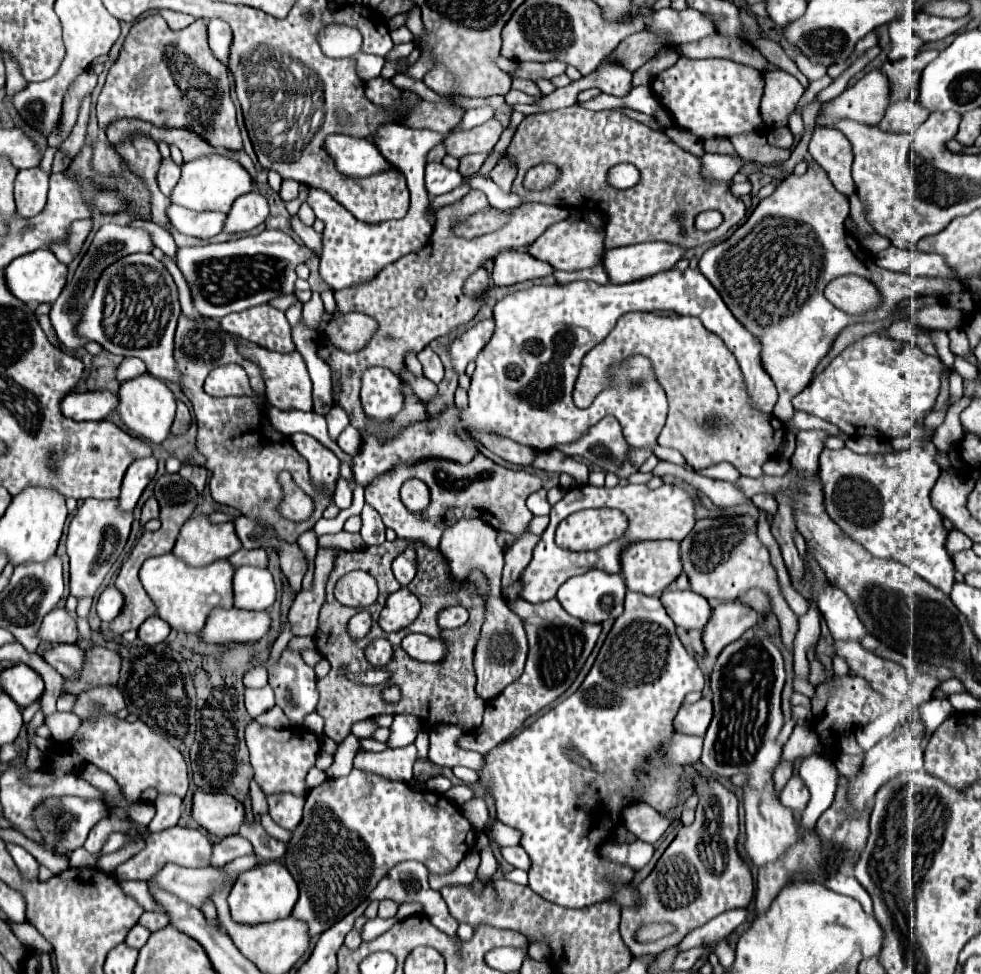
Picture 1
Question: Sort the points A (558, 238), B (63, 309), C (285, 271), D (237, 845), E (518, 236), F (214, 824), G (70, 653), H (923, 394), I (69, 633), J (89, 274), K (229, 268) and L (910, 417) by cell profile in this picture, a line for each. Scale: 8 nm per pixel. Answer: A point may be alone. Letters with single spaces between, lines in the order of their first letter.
A
B J
C K
D
E
F
G
H L
I

